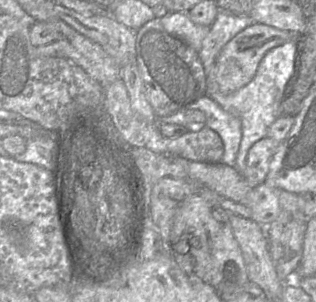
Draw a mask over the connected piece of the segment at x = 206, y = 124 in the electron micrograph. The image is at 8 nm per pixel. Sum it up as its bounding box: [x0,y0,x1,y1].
[156,95,242,167]

